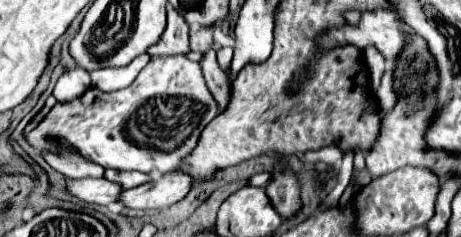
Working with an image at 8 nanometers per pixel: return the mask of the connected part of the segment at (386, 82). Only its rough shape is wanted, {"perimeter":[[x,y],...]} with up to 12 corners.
{"perimeter":[[385,71],[376,94],[381,111],[390,111],[398,100],[393,72]]}

